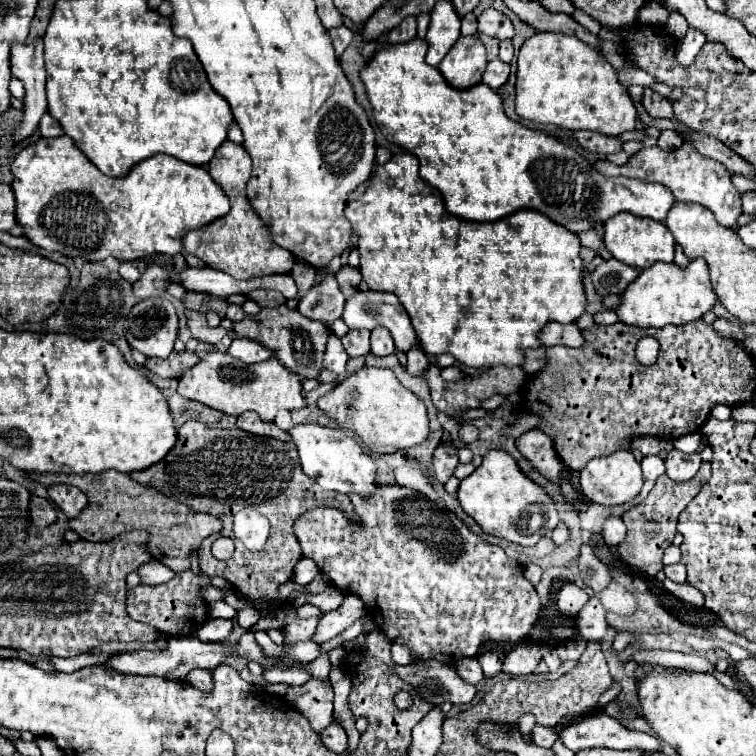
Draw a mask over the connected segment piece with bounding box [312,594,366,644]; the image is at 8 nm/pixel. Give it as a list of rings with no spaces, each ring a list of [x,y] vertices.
[[[346,594],[340,608],[324,614],[324,618],[318,622],[318,628],[316,628],[316,634],[312,640],[318,644],[328,642],[364,616],[366,616],[366,606],[362,604],[362,600],[354,594]]]

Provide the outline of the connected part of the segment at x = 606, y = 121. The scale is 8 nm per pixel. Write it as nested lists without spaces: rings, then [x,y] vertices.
[[[536,32],[520,48],[516,114],[534,122],[592,130],[604,136],[618,136],[636,128],[636,108],[608,60],[582,40],[554,32]]]

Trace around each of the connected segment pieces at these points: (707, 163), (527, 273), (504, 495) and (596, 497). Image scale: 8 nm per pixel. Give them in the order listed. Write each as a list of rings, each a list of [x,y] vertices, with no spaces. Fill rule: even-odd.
[[[682,144],[678,150],[670,150],[670,152],[664,152],[658,146],[642,148],[640,152],[630,156],[624,166],[616,166],[608,160],[598,160],[594,164],[594,168],[606,178],[624,176],[624,178],[636,178],[642,182],[664,184],[674,192],[678,202],[696,202],[696,204],[710,208],[712,214],[716,216],[716,220],[728,228],[734,228],[736,218],[742,214],[742,208],[740,208],[742,194],[732,184],[730,172],[720,162],[716,162],[700,152],[694,152],[694,148],[690,148],[690,144]]]
[[[410,152],[394,154],[392,160],[388,160],[384,166],[378,166],[378,172],[376,172],[370,188],[366,190],[366,194],[360,200],[348,202],[346,218],[352,224],[352,230],[360,236],[358,250],[360,250],[360,272],[362,272],[364,282],[368,284],[370,290],[386,290],[386,292],[396,294],[402,300],[402,306],[406,308],[406,312],[412,320],[412,326],[416,330],[416,336],[420,340],[420,348],[426,354],[432,354],[432,356],[452,354],[460,364],[464,364],[468,368],[476,368],[476,370],[488,370],[494,366],[506,366],[506,368],[522,366],[524,364],[522,350],[542,346],[538,334],[542,332],[544,326],[548,326],[550,322],[572,324],[576,318],[580,318],[586,312],[588,300],[586,300],[586,290],[584,290],[584,282],[582,282],[582,266],[584,266],[582,258],[580,258],[582,246],[580,246],[580,240],[574,232],[558,226],[548,216],[538,214],[538,210],[520,210],[520,212],[514,212],[514,214],[500,218],[496,222],[470,222],[470,220],[456,218],[446,210],[444,198],[438,192],[438,188],[426,184],[420,178],[418,160]]]
[[[490,450],[482,464],[460,482],[458,502],[462,504],[464,512],[482,526],[484,532],[522,546],[534,546],[560,522],[556,502],[540,484],[530,480],[520,470],[518,462],[504,450]]]
[[[616,450],[608,456],[600,456],[600,458],[592,458],[584,470],[580,472],[580,486],[582,492],[596,504],[604,504],[604,506],[614,506],[614,504],[626,504],[630,502],[642,488],[642,470],[640,470],[640,462],[634,458],[634,454],[630,450]]]

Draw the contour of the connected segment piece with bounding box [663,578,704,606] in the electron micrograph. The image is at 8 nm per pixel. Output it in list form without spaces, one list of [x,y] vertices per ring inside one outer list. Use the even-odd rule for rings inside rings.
[[[666,578],[663,582],[664,588],[668,592],[672,592],[676,598],[688,602],[688,604],[694,604],[694,606],[704,606],[704,594],[700,590],[696,590],[694,586],[690,586],[688,582],[684,584],[676,584],[672,580]]]

